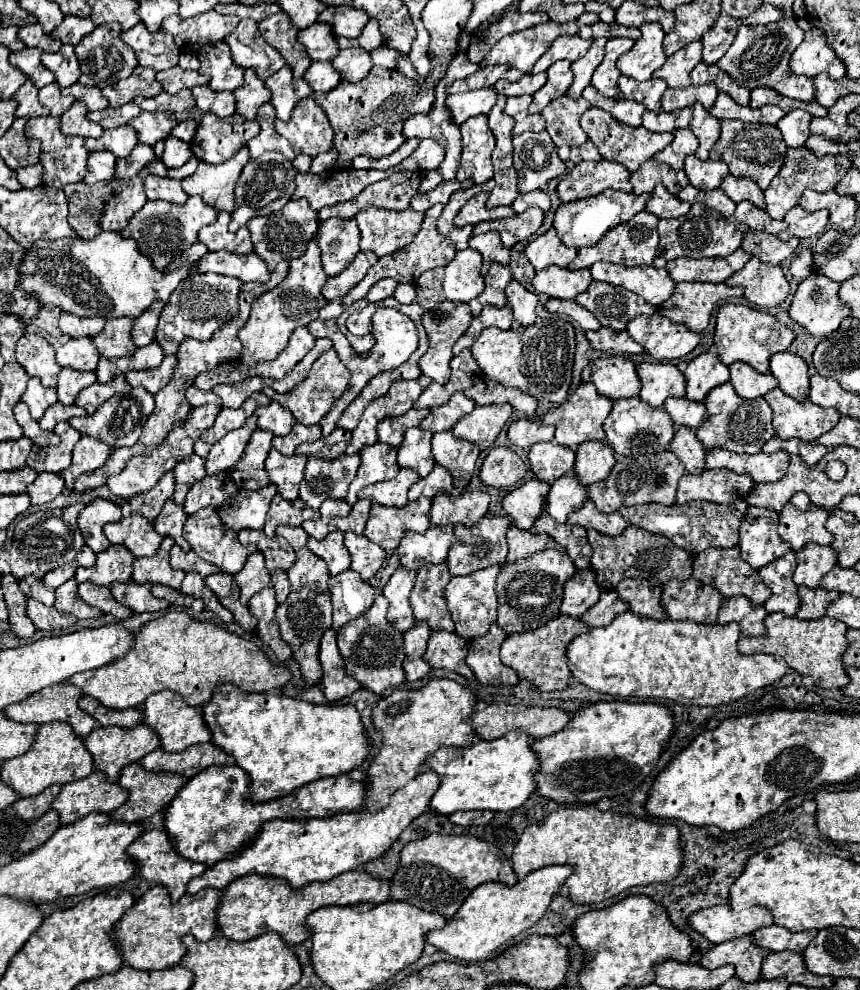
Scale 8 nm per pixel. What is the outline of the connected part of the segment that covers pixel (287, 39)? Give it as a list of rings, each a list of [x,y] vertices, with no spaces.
[[[280,11],[272,17],[266,17],[264,21],[258,23],[258,29],[260,29],[262,37],[280,51],[280,55],[292,67],[294,77],[300,79],[304,75],[304,71],[310,67],[312,59],[308,57],[308,53],[304,53],[304,45],[300,45],[298,37],[296,37],[298,31],[288,21],[288,15]]]

